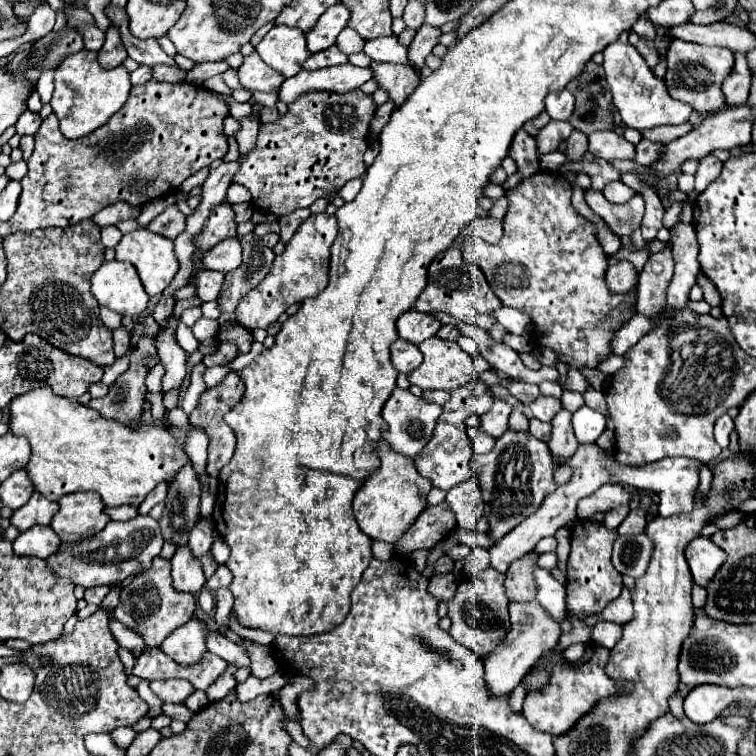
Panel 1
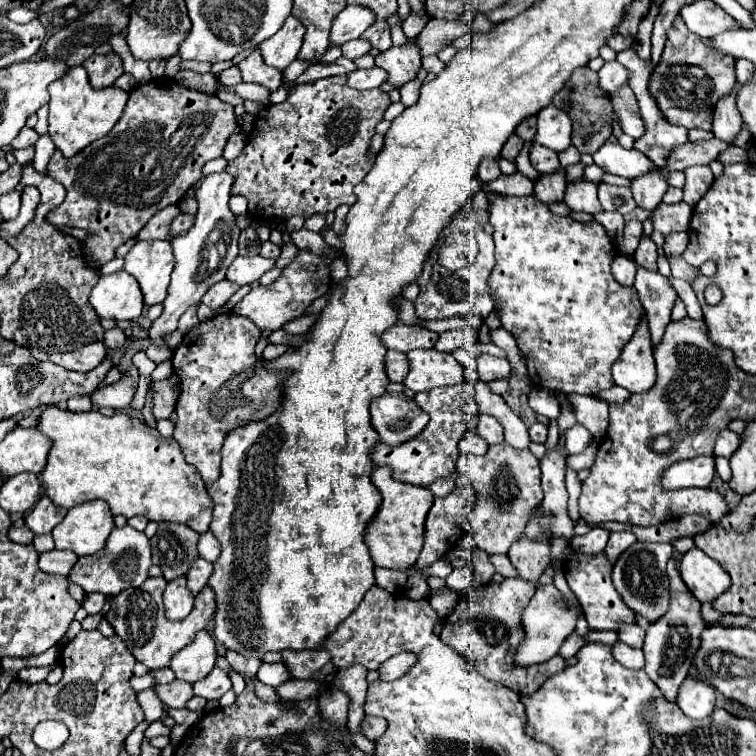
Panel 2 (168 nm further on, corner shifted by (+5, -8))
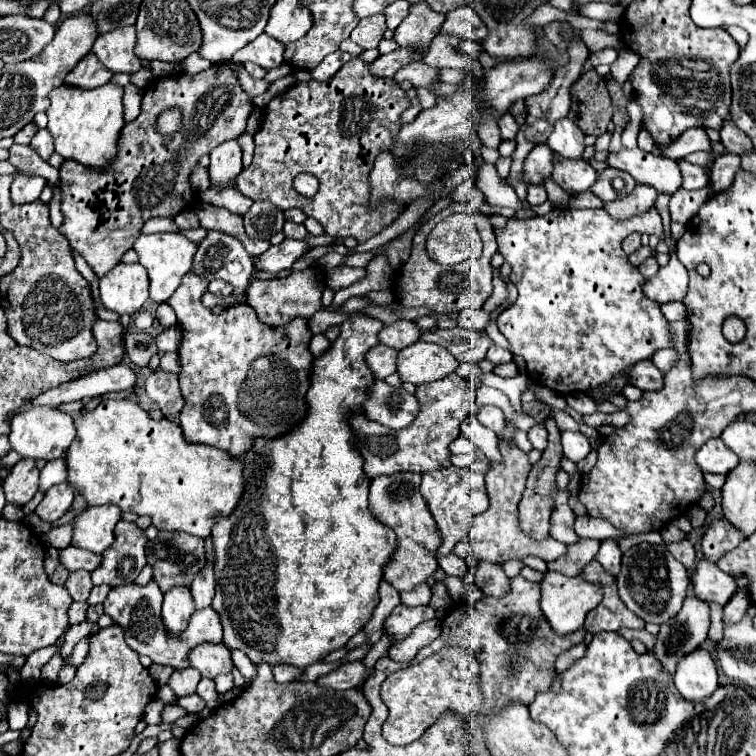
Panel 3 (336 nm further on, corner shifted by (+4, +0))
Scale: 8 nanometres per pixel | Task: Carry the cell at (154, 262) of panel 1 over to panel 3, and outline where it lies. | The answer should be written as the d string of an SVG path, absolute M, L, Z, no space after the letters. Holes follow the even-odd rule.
M159 232L159 234L141 234L133 246L133 250L139 254L139 264L149 272L149 292L151 298L161 304L167 302L169 296L177 290L181 284L181 278L191 270L193 266L193 256L197 252L197 244L187 240L181 234L169 234L169 232Z

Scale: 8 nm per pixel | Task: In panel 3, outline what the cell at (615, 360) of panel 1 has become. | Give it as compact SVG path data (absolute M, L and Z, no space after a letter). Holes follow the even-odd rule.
M641 360L641 362L633 364L631 384L641 388L643 392L661 390L661 386L663 386L663 372L657 370L657 366L651 360Z

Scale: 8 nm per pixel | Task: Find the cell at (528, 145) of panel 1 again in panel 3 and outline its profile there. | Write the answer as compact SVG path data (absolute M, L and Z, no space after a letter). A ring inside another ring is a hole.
M505 114L505 118L501 118L499 126L501 126L501 138L503 140L513 140L517 130L519 130L519 124L515 122L515 118L511 114Z

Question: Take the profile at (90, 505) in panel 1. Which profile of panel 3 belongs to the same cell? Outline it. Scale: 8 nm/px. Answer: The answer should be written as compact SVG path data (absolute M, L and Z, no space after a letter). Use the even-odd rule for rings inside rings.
M89 506L73 522L73 540L71 546L103 554L115 540L115 524L121 520L121 510L117 506Z

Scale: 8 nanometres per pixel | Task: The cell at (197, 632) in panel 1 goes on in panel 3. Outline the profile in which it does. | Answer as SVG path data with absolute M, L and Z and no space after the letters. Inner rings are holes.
M199 644L189 654L191 666L201 672L205 678L215 678L217 674L227 674L235 668L231 660L231 650L225 644Z

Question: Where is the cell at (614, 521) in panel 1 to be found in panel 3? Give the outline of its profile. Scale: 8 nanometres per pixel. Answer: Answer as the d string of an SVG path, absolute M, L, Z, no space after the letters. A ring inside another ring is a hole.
M579 540L575 542L573 546L567 548L567 552L553 560L553 562L547 562L547 568L549 572L561 572L565 576L577 576L597 554L601 542L597 540Z

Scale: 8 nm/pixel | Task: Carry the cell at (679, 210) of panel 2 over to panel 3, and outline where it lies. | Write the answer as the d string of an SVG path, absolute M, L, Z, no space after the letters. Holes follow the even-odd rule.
M557 206L547 216L527 220L509 218L507 226L495 232L499 252L513 268L509 280L519 290L519 298L497 318L497 324L501 334L509 340L511 352L527 362L531 380L563 396L567 396L567 392L585 392L609 382L613 374L633 362L651 358L657 350L673 346L667 318L663 318L657 302L645 298L641 290L645 278L629 264L621 250L621 242L631 232L655 234L661 241L665 240L661 216L655 208L627 222L617 222L605 210L573 210Z

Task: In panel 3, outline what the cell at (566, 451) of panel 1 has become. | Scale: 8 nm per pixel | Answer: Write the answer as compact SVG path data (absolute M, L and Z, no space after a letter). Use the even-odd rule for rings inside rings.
M557 488L553 498L555 498L555 510L553 510L553 514L551 514L549 534L551 534L551 538L555 538L555 540L559 540L559 542L563 542L563 544L569 546L569 544L573 544L573 542L579 540L577 534L575 534L575 530L573 530L575 514L573 514L573 510L571 510L569 504L567 504L569 494L565 494L565 492L561 492L561 490Z

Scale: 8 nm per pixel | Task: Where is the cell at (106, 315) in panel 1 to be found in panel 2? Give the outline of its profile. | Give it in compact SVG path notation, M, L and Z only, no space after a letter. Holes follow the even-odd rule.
M112 328L112 330L108 330L106 336L104 336L104 344L106 344L108 348L120 348L124 342L126 342L126 334L124 334L120 328Z

